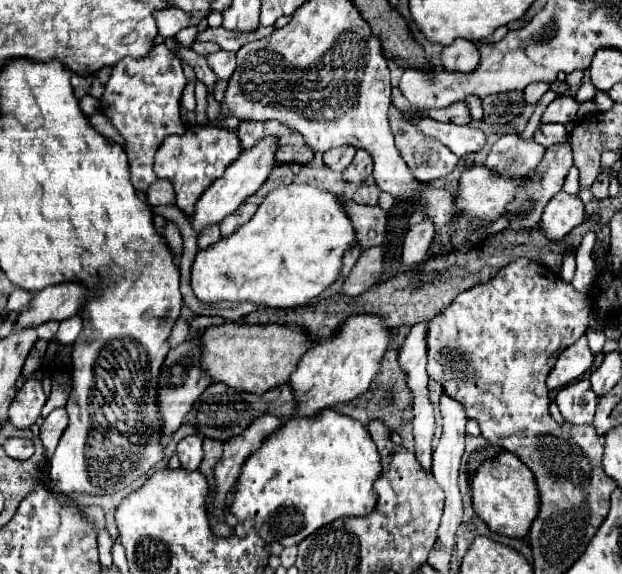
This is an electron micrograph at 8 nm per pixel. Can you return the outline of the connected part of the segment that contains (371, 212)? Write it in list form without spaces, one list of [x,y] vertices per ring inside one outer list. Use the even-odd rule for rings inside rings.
[[[352,199],[344,201],[350,219],[354,221],[354,229],[358,233],[358,243],[364,249],[370,249],[374,245],[382,245],[386,239],[386,227],[388,227],[388,211],[380,209],[378,205],[356,205]]]

